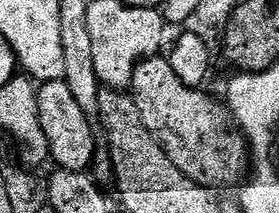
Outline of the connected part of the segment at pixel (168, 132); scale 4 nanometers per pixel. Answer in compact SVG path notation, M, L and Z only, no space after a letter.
M158 55L154 57L149 57L137 66L137 70L134 72L133 82L131 84L131 96L135 104L139 107L139 115L143 115L143 123L147 127L147 131L151 131L153 136L160 141L161 146L167 151L167 155L175 163L175 167L179 167L179 171L183 171L183 175L187 175L195 183L205 186L206 189L211 189L214 191L221 191L224 185L237 185L240 186L242 182L250 176L251 173L251 150L249 148L249 142L246 141L244 133L238 131L236 128L231 127L231 113L224 104L221 105L213 97L208 97L207 94L201 93L200 88L185 85L179 79L179 75L175 75L175 71L171 67L171 63L164 56Z

